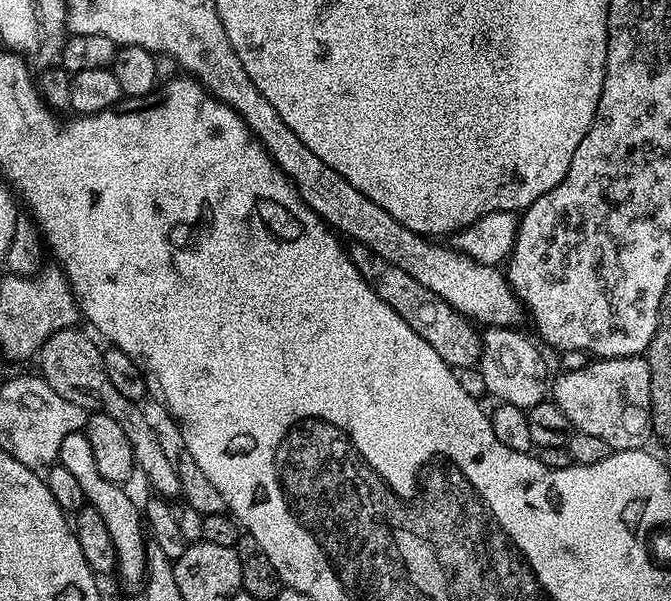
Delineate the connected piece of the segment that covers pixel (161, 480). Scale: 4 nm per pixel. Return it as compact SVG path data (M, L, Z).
M79 327L63 328L46 340L38 353L39 373L59 396L72 404L77 404L87 413L110 414L110 418L125 431L127 441L134 450L137 467L151 486L156 488L155 493L168 500L179 497L181 482L177 476L175 461L166 454L153 426L140 408L142 406L137 401L120 394L112 385L110 378L107 377L101 347L97 347L81 330Z

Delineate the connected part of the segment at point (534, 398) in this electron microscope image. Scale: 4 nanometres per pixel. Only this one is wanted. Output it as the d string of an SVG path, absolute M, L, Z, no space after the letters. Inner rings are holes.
M516 328L483 329L478 367L487 395L491 398L493 396L493 401L527 410L538 406L538 402L546 398L550 388L548 364L540 353L541 345L531 335L529 336L523 336Z

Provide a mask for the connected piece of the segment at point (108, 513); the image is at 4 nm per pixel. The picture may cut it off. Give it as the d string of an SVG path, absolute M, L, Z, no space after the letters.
M83 431L66 436L62 441L58 463L70 470L70 475L82 485L85 501L102 514L106 530L110 530L110 542L114 542L116 572L128 584L139 585L148 571L148 544L146 543L146 525L141 509L124 493L125 489L114 482L106 482L94 462L94 453L90 451L90 442Z

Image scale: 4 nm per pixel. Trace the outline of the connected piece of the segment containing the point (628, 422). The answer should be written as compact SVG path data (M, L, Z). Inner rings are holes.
M625 358L615 362L599 363L588 362L585 366L577 366L572 372L561 375L560 384L553 383L550 388L551 399L570 418L573 429L577 432L603 436L609 442L620 440L619 447L627 450L629 448L643 449L644 444L652 432L652 399L650 398L650 378L648 377L647 359L640 358L633 362Z

